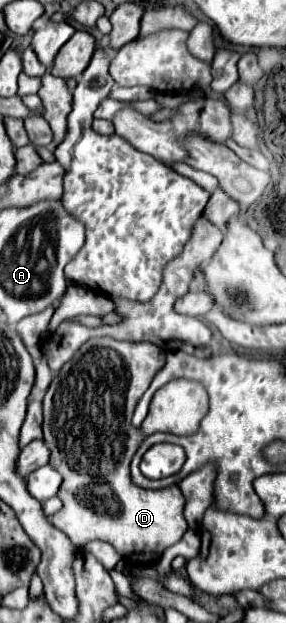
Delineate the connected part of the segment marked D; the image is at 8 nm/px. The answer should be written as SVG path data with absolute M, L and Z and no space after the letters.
M92 338L74 354L68 364L64 364L44 396L44 442L52 452L50 464L64 478L58 492L64 506L52 516L52 524L62 530L78 548L92 540L104 540L112 544L128 562L144 566L156 564L162 552L174 546L188 530L188 522L184 518L186 498L178 486L144 490L130 480L130 460L142 440L142 430L138 432L130 424L132 412L150 386L154 372L158 372L164 362L164 350L150 342Z

